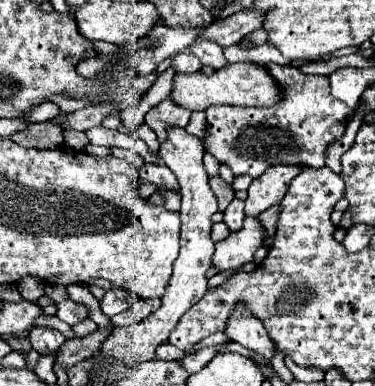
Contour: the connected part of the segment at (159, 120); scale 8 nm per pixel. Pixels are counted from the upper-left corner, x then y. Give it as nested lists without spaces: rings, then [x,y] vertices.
[[[167,98],[167,100],[163,100],[157,106],[153,106],[147,112],[145,122],[157,134],[159,142],[163,142],[165,140],[165,128],[167,126],[181,126],[181,128],[185,128],[187,122],[189,122],[189,116],[191,116],[189,110],[185,110],[183,106],[175,104],[171,98]]]

